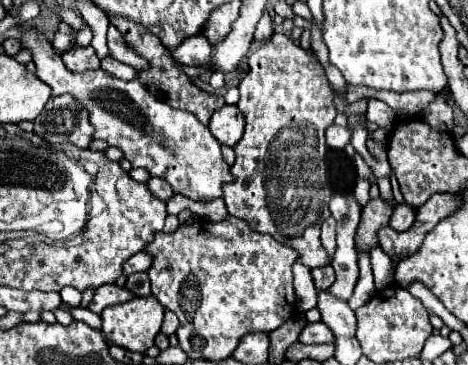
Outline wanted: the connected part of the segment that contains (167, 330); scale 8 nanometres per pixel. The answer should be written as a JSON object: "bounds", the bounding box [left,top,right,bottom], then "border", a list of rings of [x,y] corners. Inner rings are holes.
{"bounds":[161,311,179,335],"border":[[[165,311],[165,319],[163,319],[163,329],[161,331],[165,335],[173,335],[177,331],[177,327],[179,327],[179,319],[171,311]]]}

